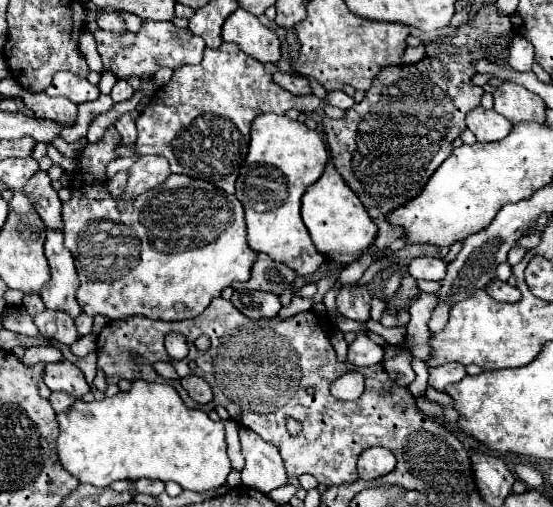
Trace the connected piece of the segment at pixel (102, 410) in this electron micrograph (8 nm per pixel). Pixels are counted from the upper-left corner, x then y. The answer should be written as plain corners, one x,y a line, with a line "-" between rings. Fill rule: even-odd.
137,379
133,381
131,391
119,391
115,397
105,397
103,401
75,401
69,411
57,415
59,421
59,439
57,453
61,465
75,475
81,483
91,483
95,487
107,487
117,479
159,479
175,481
189,491
207,491
217,489
225,483
231,463
227,457
225,429
221,421
211,421
209,415
201,409
191,409
183,403
179,391
171,385
151,383

